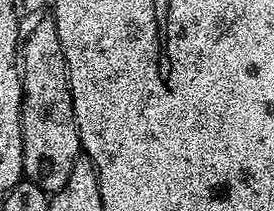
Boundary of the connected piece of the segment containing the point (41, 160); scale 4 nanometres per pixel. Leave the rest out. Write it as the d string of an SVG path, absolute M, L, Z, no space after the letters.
M52 17L41 18L36 20L38 23L30 31L28 28L19 47L23 175L28 182L39 185L39 189L56 193L67 185L71 169L75 161L82 158L83 152L57 22Z

